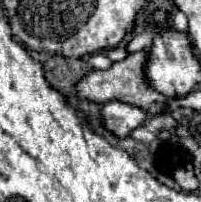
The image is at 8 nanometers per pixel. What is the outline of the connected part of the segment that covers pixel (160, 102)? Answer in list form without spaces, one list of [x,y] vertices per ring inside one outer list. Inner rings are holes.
[[[137,52],[137,54],[129,54],[125,60],[121,62],[113,62],[107,70],[91,70],[87,72],[77,84],[77,96],[81,100],[87,102],[109,102],[109,100],[119,100],[131,106],[137,106],[141,110],[145,110],[147,114],[159,114],[159,112],[167,112],[167,102],[169,98],[165,98],[163,94],[159,94],[157,90],[151,90],[143,78],[143,62],[147,60],[147,52]]]

